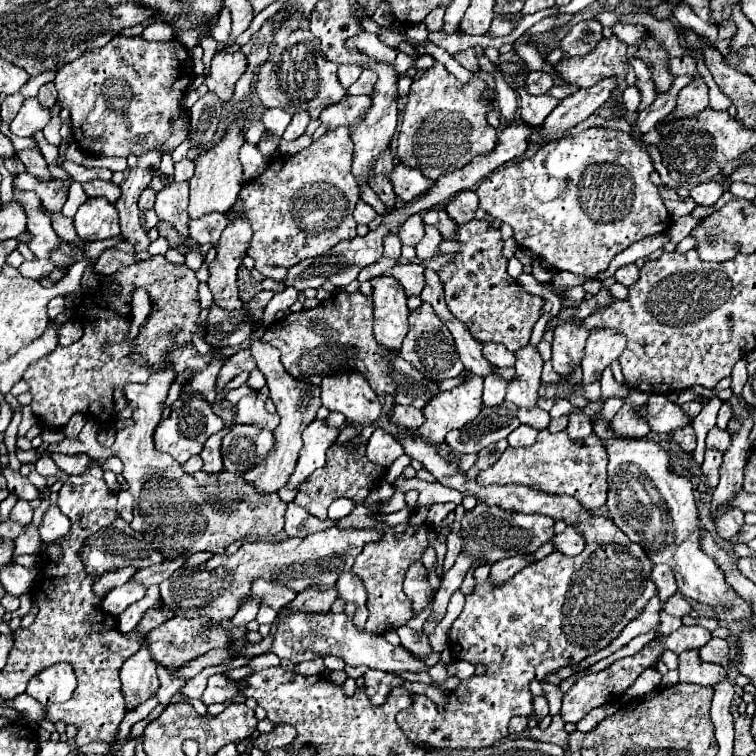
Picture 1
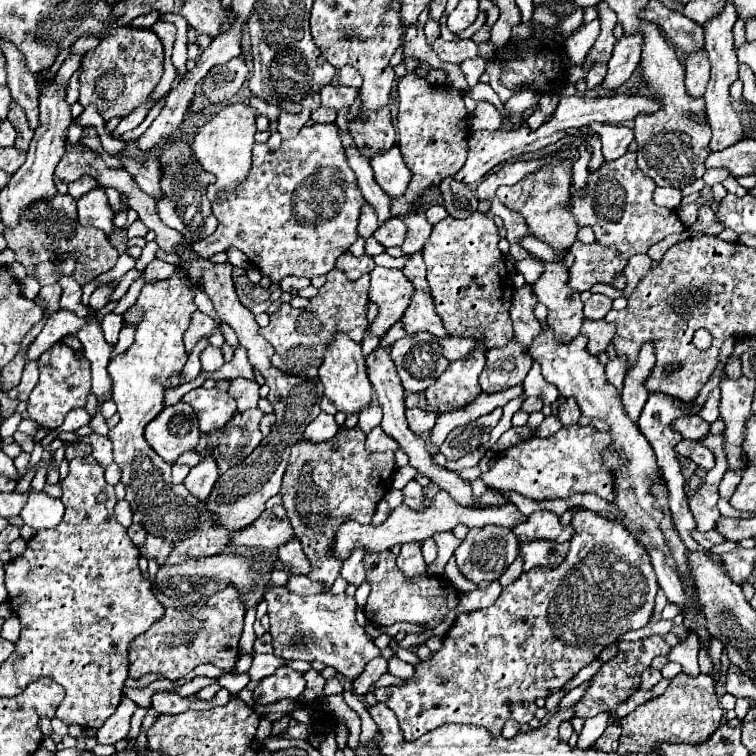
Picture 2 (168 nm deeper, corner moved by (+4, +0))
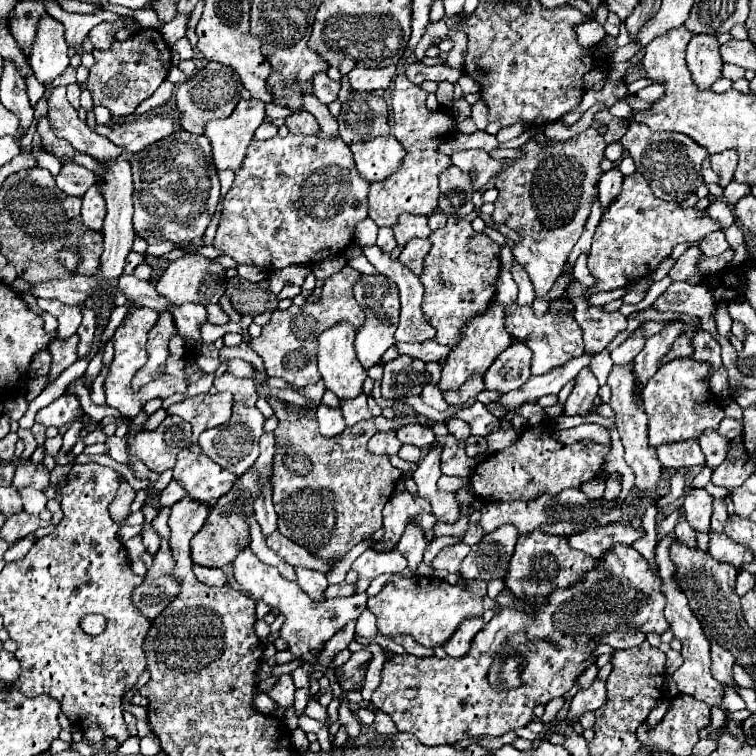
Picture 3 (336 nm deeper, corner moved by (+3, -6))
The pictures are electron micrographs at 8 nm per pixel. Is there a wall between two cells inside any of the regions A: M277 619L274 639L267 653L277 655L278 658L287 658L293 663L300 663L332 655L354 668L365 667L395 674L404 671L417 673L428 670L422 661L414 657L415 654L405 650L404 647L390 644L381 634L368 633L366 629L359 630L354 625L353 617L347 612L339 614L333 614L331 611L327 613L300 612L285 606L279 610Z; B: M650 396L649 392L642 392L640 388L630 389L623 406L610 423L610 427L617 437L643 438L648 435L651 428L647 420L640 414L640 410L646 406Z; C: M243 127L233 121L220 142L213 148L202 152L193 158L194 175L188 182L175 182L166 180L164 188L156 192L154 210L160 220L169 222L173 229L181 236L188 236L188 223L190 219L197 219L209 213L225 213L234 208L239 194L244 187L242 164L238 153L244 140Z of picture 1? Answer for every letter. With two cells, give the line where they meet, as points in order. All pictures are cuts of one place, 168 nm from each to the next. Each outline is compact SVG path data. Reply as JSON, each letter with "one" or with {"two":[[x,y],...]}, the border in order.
{"A":"one","B":"one","C":{"two":[[189,182],[187,212],[191,218]]}}

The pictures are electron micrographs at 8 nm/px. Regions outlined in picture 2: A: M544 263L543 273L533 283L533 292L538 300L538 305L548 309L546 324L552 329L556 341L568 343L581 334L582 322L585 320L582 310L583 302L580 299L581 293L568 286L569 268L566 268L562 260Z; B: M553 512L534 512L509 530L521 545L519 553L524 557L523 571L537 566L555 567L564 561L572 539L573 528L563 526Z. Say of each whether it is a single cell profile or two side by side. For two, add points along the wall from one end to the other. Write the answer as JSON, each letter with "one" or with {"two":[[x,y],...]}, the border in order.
{"A":"one","B":{"two":[[568,541],[539,539],[521,545]]}}

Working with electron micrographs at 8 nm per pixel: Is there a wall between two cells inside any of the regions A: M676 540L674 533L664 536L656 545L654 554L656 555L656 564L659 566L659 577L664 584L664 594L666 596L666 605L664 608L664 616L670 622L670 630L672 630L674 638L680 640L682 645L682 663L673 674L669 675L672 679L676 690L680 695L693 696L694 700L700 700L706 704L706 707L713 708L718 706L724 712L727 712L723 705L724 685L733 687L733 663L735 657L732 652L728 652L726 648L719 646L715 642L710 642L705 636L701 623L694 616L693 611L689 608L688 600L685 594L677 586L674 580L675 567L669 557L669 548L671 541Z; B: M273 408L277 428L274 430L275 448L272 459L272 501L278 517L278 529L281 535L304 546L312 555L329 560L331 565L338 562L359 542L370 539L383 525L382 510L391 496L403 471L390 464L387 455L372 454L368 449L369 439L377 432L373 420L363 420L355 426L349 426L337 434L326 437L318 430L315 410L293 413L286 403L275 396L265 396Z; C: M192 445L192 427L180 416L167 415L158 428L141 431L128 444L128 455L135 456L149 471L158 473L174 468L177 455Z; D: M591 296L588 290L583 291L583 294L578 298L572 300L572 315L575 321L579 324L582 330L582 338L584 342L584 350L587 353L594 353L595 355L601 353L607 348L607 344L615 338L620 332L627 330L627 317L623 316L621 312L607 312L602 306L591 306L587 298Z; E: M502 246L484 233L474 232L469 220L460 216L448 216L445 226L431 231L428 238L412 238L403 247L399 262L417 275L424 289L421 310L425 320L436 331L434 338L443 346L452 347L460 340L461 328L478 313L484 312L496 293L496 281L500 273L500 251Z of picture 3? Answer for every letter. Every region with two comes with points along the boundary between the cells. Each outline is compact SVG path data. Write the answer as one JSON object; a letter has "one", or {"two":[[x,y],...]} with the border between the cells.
{"A":{"two":[[710,642],[710,670],[712,675],[723,685]]},"B":"one","C":"one","D":"one","E":{"two":[[429,237],[431,247],[422,261],[419,276]]}}

